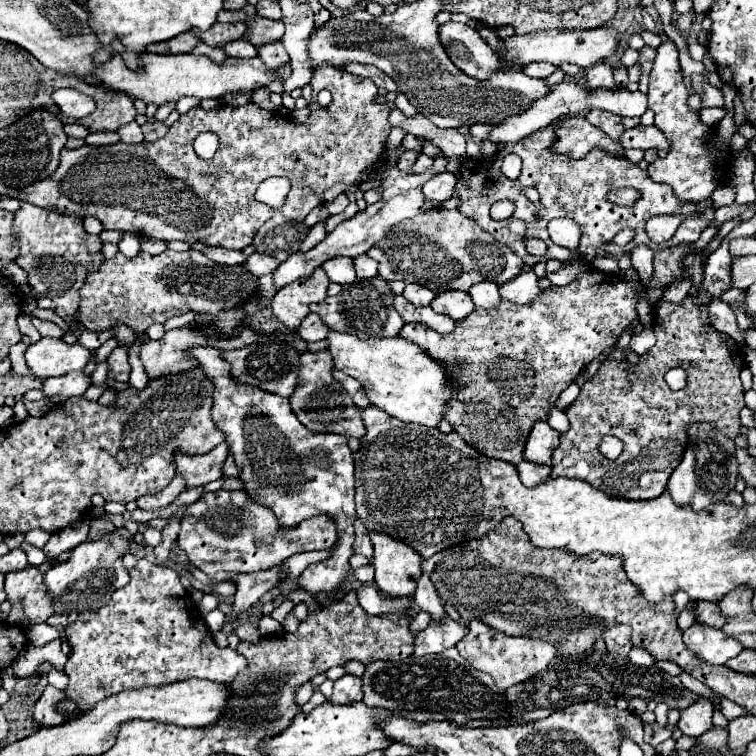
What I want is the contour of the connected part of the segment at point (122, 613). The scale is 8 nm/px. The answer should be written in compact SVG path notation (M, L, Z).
M141 558L129 576L129 584L119 588L107 606L81 614L65 632L71 646L65 664L69 676L65 698L73 700L81 712L123 690L167 686L189 678L231 682L235 674L247 670L247 660L237 650L219 648L213 642L203 616L173 568Z

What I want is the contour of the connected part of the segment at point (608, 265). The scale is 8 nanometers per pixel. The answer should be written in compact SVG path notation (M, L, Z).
M595 258L593 264L599 272L617 272L617 260L615 258Z

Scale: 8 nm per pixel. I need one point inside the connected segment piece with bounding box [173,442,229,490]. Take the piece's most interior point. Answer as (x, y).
(196, 470)

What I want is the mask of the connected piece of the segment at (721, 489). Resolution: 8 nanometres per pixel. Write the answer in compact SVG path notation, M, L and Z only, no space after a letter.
M691 424L687 428L689 446L683 454L681 464L673 470L667 492L677 506L691 506L693 510L705 510L715 502L723 502L727 494L735 488L737 462L735 462L735 442L719 434L711 424Z

